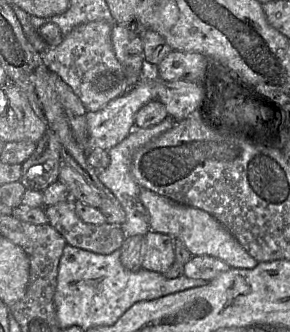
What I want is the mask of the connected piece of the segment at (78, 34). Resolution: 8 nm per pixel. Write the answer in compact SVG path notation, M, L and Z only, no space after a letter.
M92 21L76 26L62 42L42 53L47 68L57 74L79 97L88 111L98 111L110 101L124 95L143 74L127 70L114 52L111 31L114 23Z

